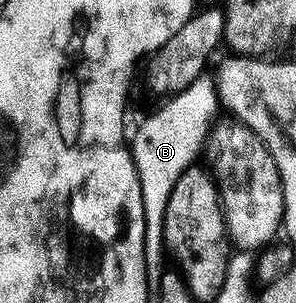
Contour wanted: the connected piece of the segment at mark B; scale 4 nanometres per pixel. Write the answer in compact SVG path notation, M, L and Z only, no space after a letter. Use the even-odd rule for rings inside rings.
M210 76L198 77L189 87L180 93L172 93L156 113L151 113L139 125L135 138L130 138L131 158L135 160L135 170L141 183L141 199L145 207L145 279L151 277L151 285L155 285L155 277L161 279L165 272L163 257L163 224L165 223L165 207L169 207L169 195L173 195L173 187L177 187L177 179L189 166L196 164L198 155L209 141L213 129L211 120L215 112L220 112L219 91Z

